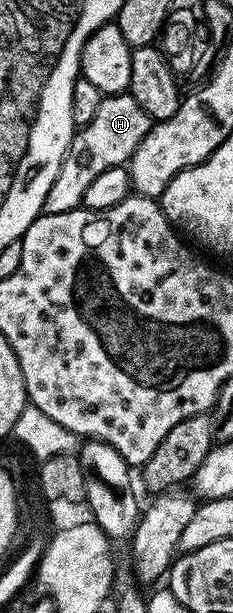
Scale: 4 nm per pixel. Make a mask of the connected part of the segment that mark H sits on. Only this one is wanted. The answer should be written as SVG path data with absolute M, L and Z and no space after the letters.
M110 94L102 97L99 112L95 112L95 120L91 124L80 127L65 153L63 164L59 168L59 176L51 184L51 192L45 197L44 213L58 214L71 212L84 203L87 187L91 180L99 176L99 172L107 172L112 166L125 166L133 157L135 148L147 136L151 119L130 94Z

